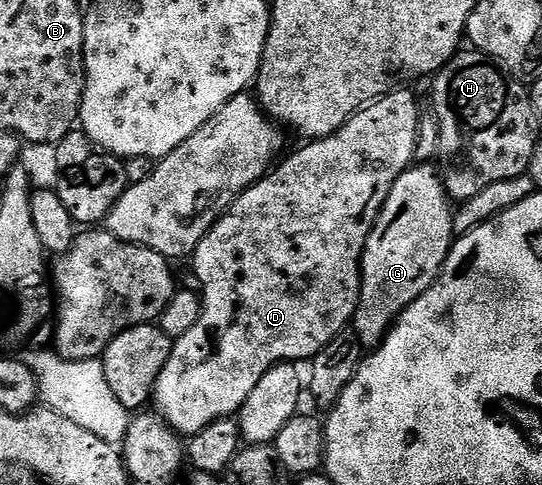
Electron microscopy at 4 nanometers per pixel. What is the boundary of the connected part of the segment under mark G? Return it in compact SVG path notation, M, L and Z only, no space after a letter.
M412 165L393 181L389 197L385 197L379 210L377 221L365 241L361 264L361 282L359 285L359 303L355 307L353 331L358 342L375 345L391 330L404 307L408 307L433 285L439 275L443 262L451 251L451 244L456 238L455 216L452 200L447 198L443 180L436 168L431 165Z

